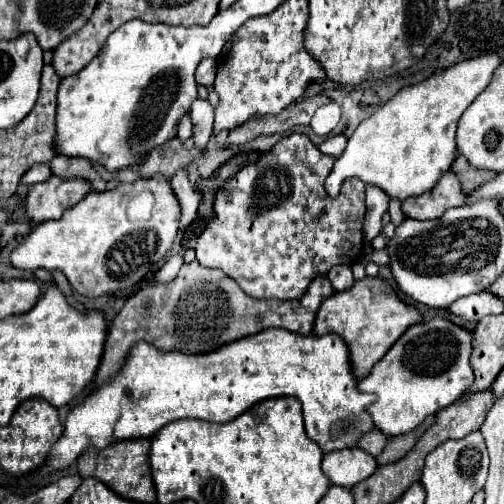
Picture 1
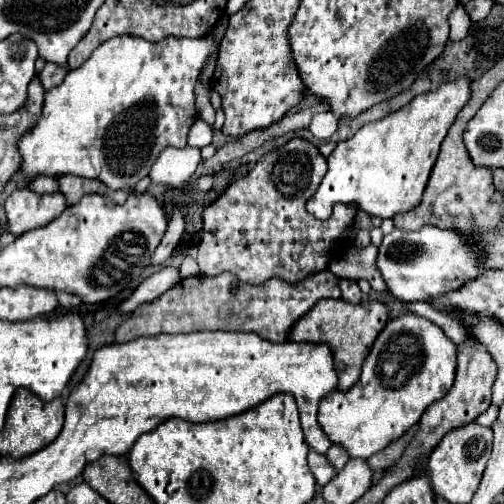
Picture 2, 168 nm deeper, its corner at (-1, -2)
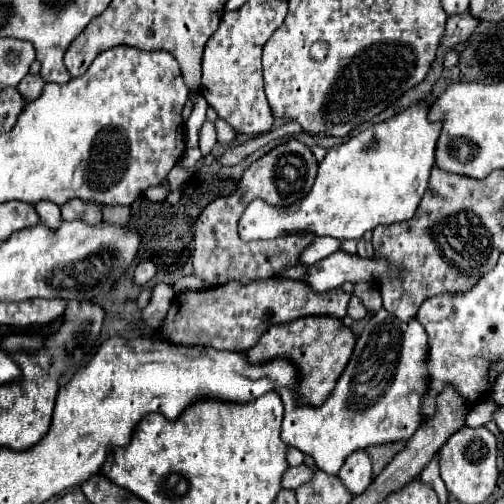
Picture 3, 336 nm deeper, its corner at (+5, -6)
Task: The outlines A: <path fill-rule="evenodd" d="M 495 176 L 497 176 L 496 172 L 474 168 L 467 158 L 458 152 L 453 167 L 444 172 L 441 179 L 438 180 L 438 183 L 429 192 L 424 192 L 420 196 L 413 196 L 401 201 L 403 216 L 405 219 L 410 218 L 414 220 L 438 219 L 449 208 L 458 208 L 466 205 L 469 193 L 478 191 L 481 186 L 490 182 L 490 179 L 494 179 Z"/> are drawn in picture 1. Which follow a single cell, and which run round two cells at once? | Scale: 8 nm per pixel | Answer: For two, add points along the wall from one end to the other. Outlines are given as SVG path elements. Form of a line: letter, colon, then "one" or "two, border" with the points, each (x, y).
A: two, border (452, 168), (460, 181), (462, 189), (468, 193)

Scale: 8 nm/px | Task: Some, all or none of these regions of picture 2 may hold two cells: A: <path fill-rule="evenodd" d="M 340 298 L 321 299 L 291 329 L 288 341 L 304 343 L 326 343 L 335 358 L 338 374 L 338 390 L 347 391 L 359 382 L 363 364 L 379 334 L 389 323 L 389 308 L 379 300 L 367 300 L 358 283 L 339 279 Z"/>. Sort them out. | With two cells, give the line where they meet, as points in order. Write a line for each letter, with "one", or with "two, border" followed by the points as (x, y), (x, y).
A: two, border (340, 297), (352, 303), (356, 303), (364, 298)

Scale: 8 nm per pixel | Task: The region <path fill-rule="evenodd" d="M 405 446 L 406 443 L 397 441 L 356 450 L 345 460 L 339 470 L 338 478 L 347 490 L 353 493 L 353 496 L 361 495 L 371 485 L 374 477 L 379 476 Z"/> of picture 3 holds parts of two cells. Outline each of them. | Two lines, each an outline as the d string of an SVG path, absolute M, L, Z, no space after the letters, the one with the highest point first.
M402 441L391 442L388 444L376 444L364 448L372 463L372 471L374 477L379 476L382 470L389 465L398 452L405 448L406 443Z
M364 449L356 450L345 460L338 478L353 496L361 495L374 480L371 459Z

